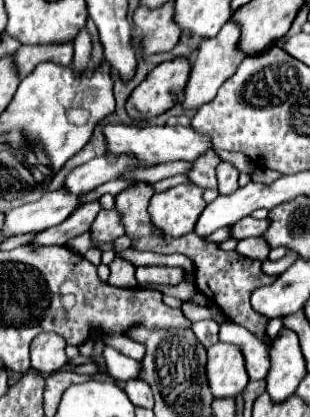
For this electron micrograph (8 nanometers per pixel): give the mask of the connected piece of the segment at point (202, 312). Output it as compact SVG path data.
M184 303L182 305L182 311L186 311L184 315L192 321L204 321L204 319L216 319L216 311L219 311L217 307L196 307L192 303Z

